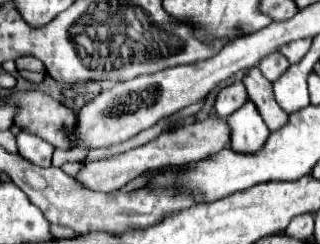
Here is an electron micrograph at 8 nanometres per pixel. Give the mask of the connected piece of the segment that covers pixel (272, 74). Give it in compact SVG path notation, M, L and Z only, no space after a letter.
M272 52L270 56L264 56L264 58L258 62L260 72L262 72L268 80L272 80L272 82L274 82L288 66L290 66L290 62L286 62L286 58L284 58L280 52Z

